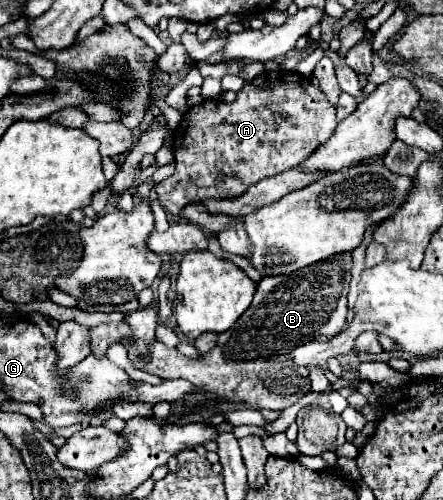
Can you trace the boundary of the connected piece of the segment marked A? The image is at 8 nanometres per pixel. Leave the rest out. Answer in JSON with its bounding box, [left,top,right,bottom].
[155,70,335,216]

